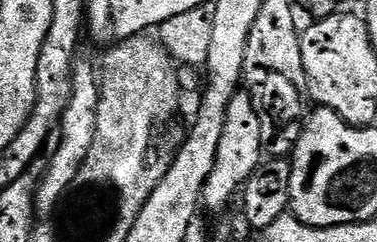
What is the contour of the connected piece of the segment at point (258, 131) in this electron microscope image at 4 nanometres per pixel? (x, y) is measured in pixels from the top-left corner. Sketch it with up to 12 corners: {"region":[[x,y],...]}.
{"region":[[250,96],[227,107],[204,208],[236,198],[267,145]]}

